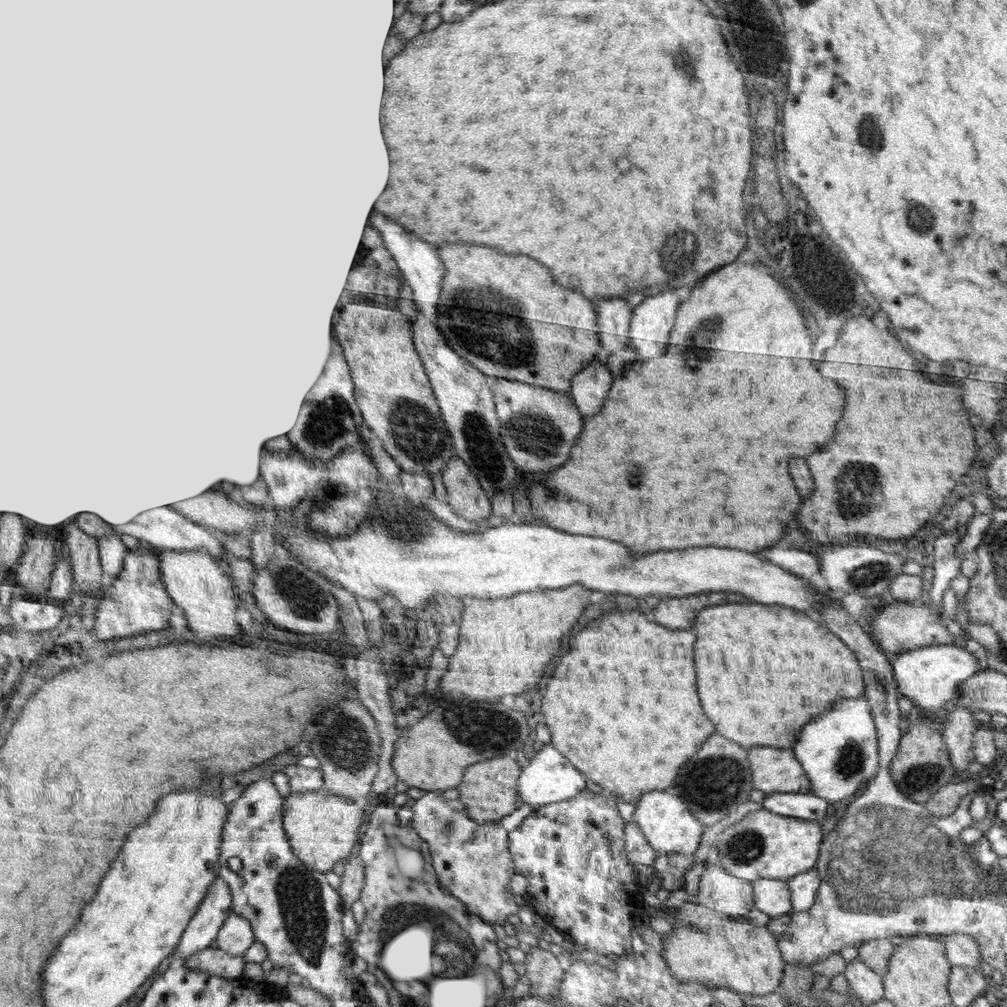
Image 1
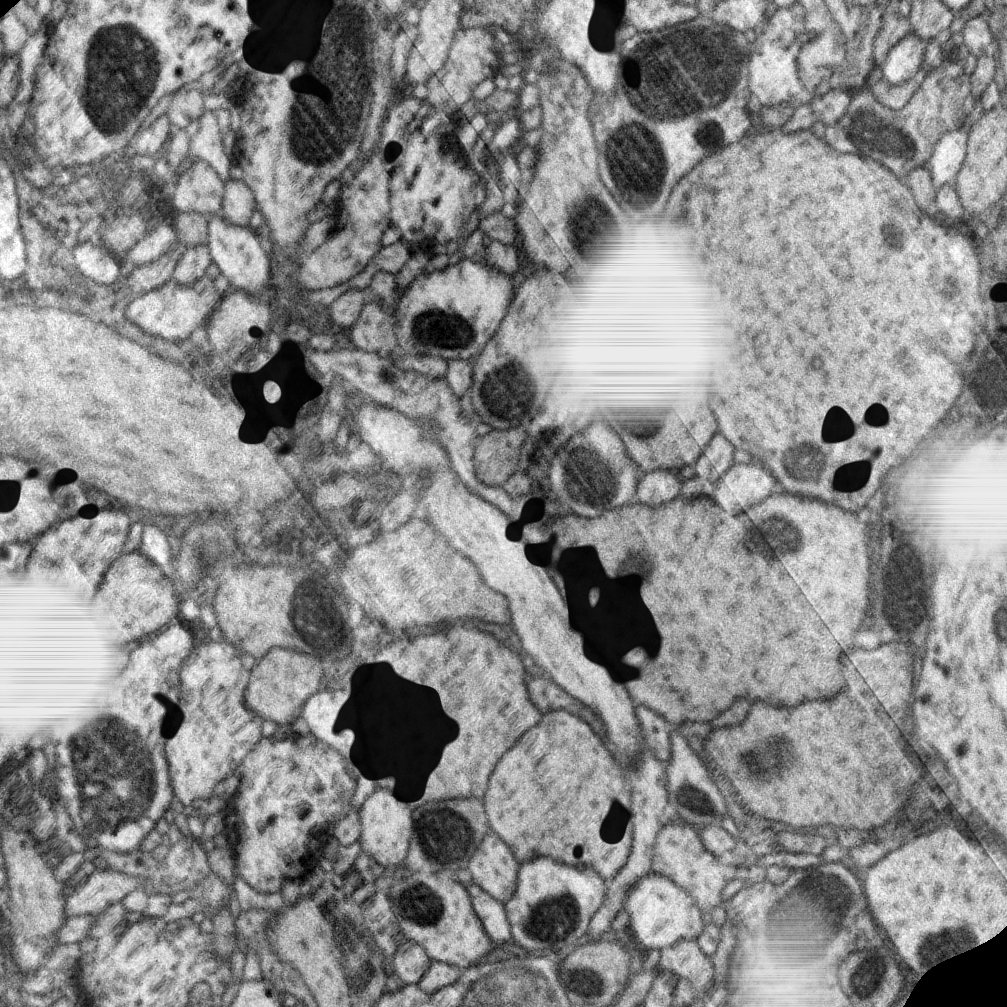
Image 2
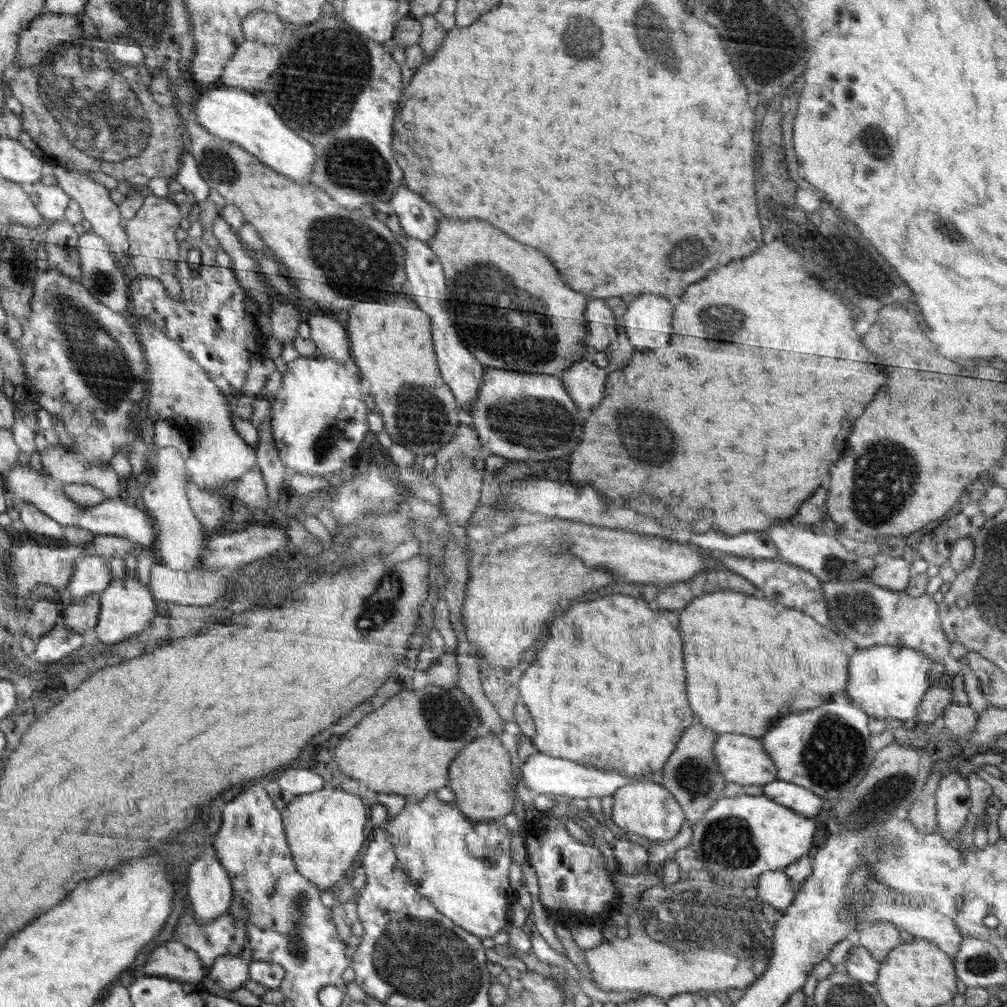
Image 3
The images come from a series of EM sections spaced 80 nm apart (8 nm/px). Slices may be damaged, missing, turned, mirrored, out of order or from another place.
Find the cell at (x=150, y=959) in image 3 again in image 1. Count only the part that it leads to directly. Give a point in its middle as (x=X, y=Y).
(x=213, y=959)

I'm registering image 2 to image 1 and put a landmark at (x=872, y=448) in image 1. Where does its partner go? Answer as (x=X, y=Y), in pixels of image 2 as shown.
(x=808, y=742)

